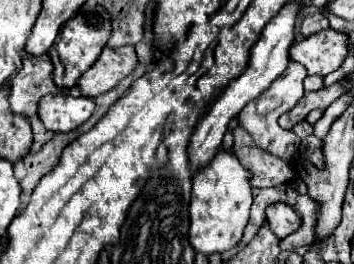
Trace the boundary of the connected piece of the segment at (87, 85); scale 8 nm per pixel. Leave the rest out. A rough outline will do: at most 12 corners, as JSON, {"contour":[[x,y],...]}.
{"contour":[[104,46],[78,88],[88,98],[136,68],[134,46]]}

